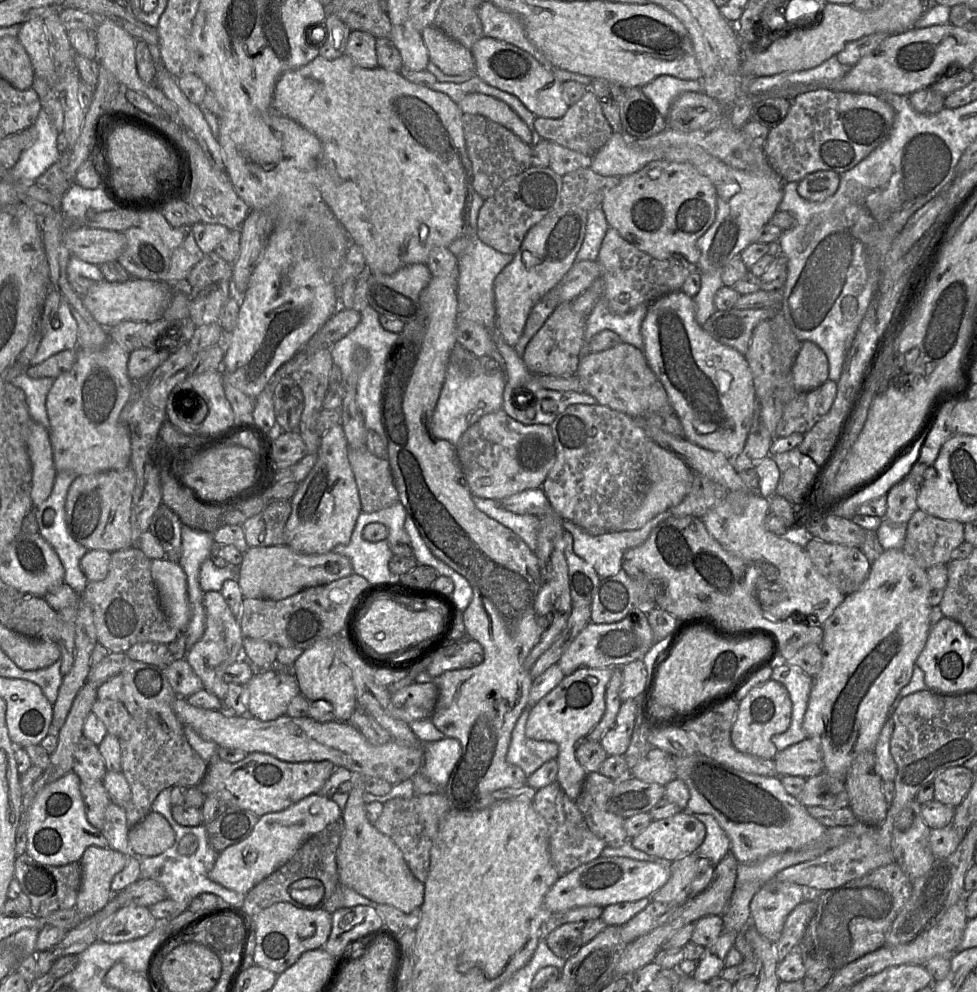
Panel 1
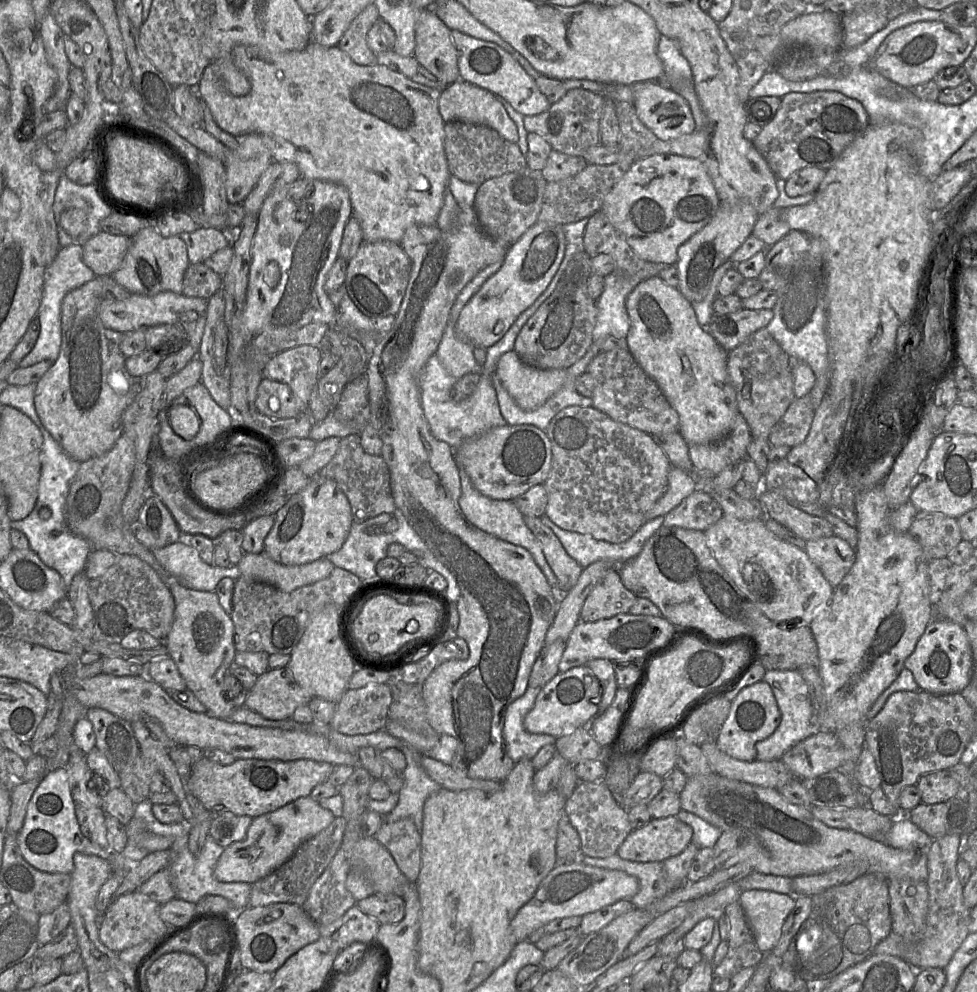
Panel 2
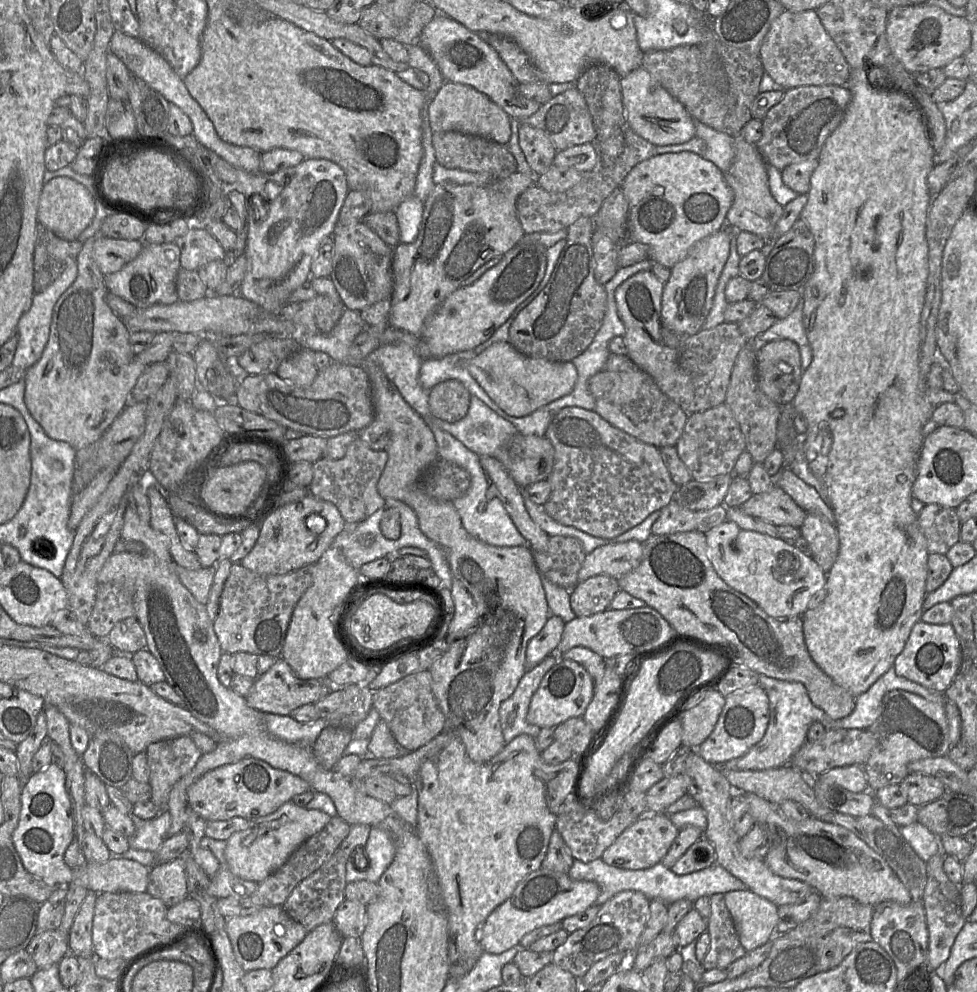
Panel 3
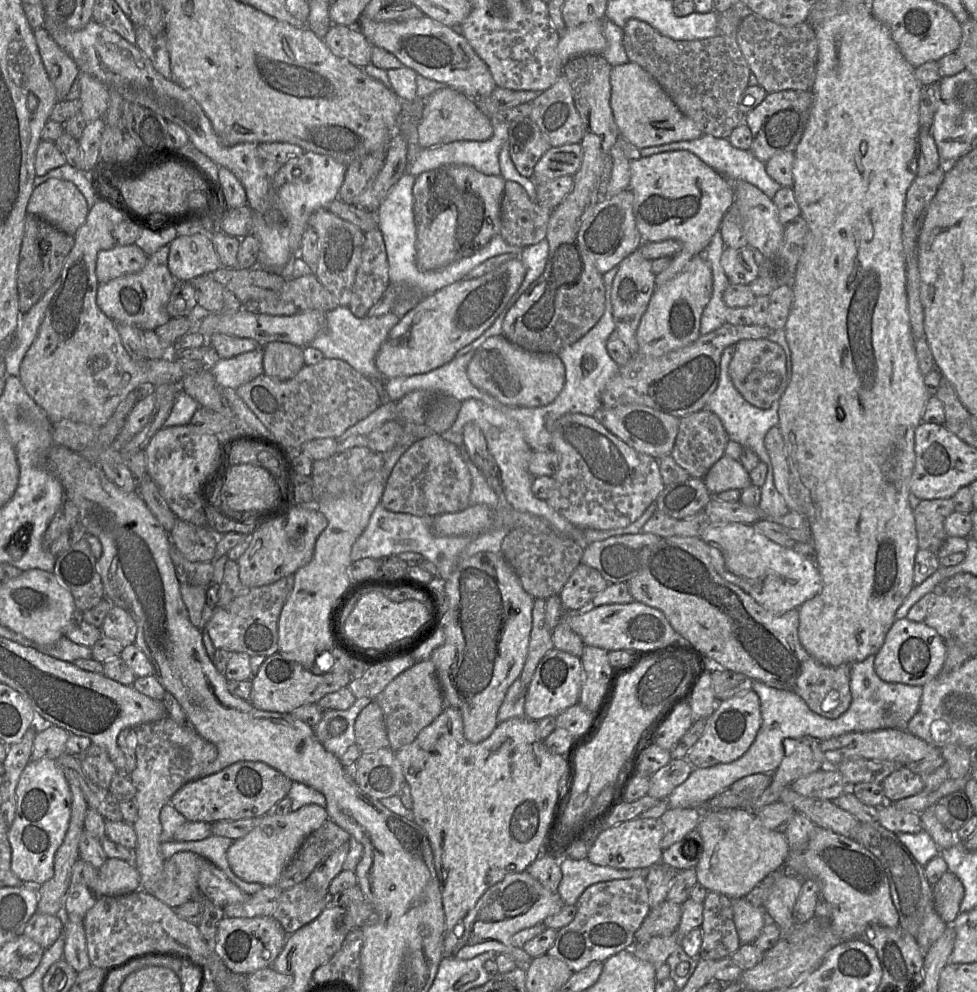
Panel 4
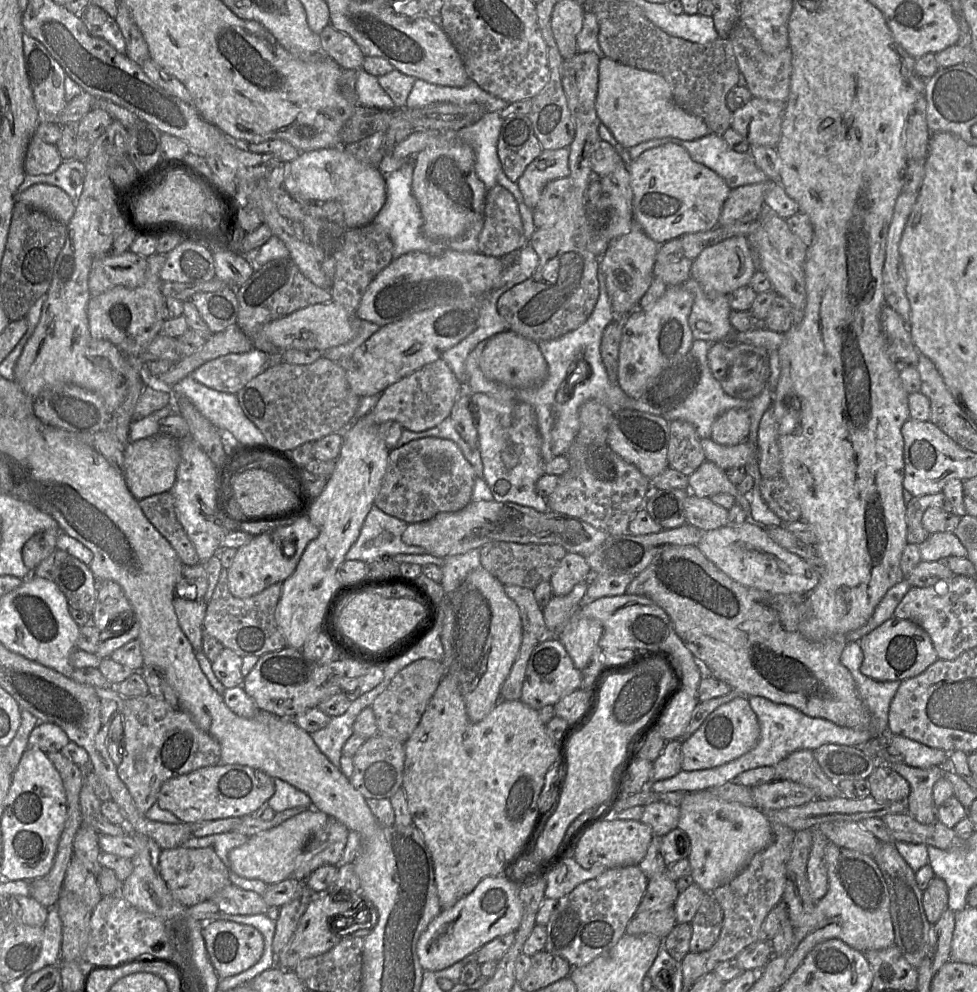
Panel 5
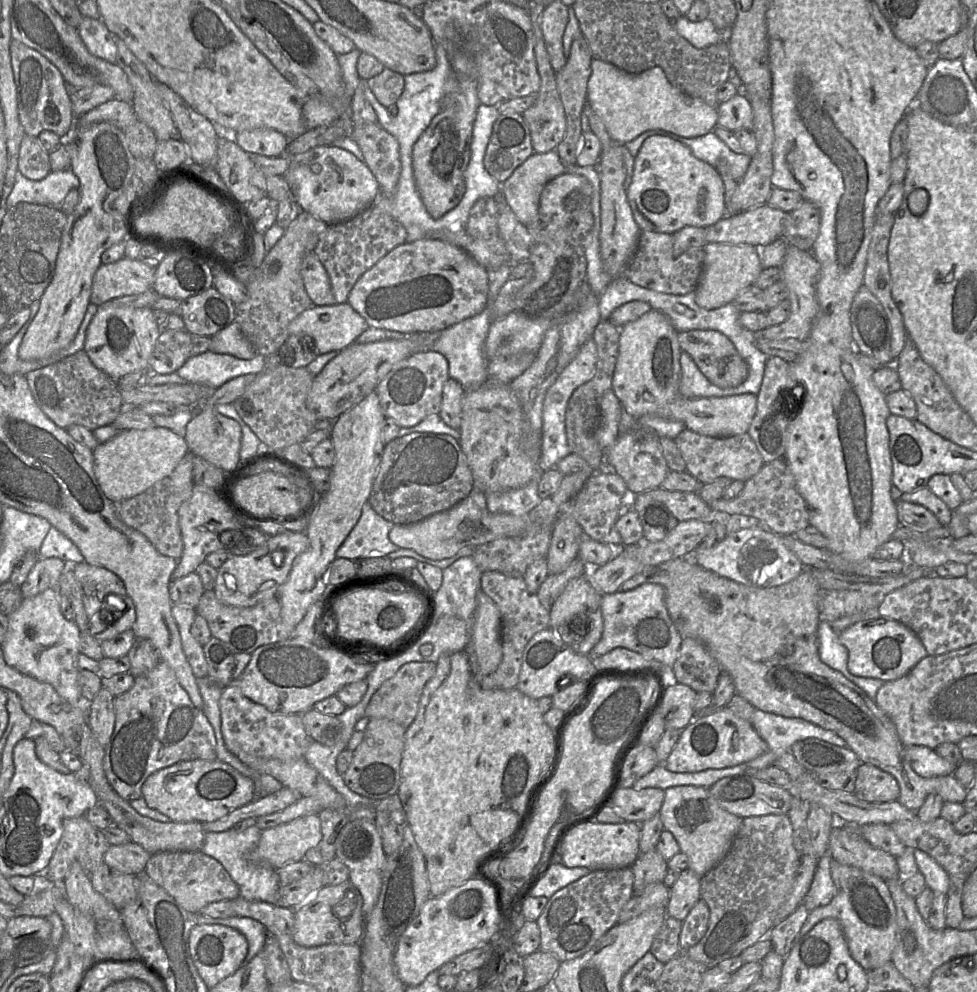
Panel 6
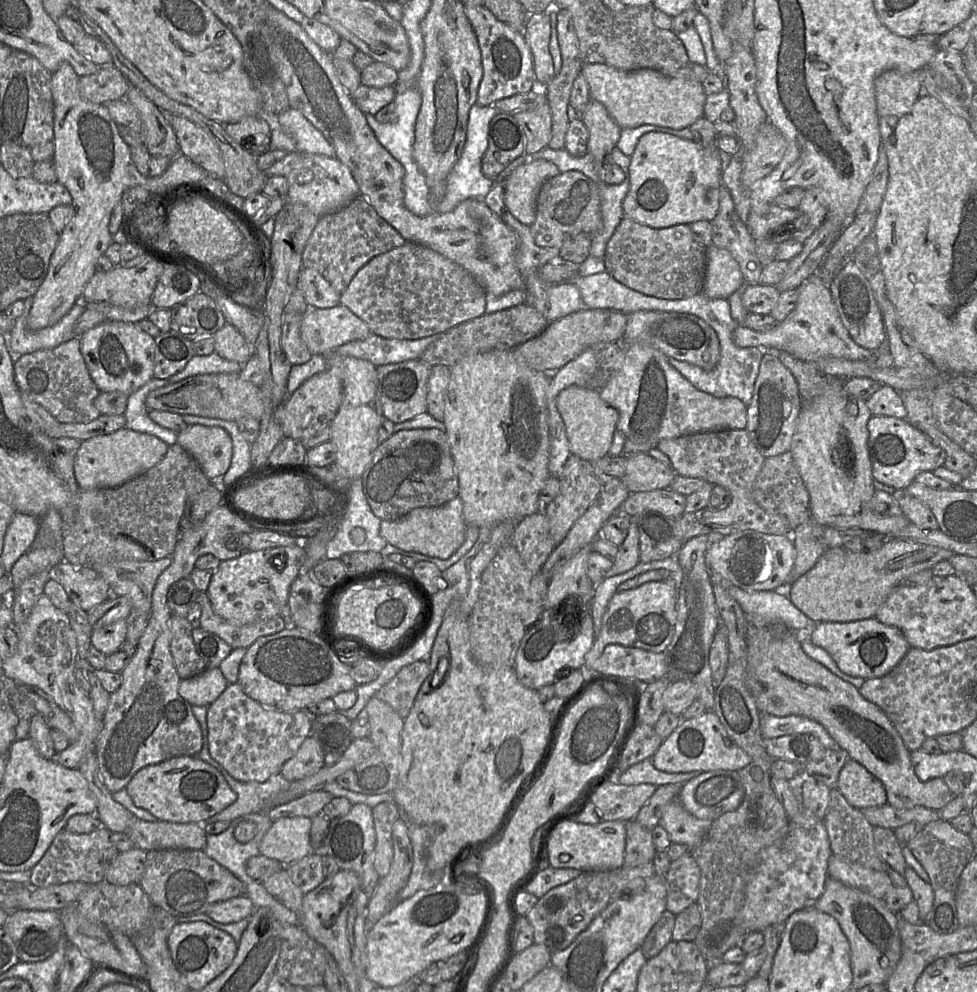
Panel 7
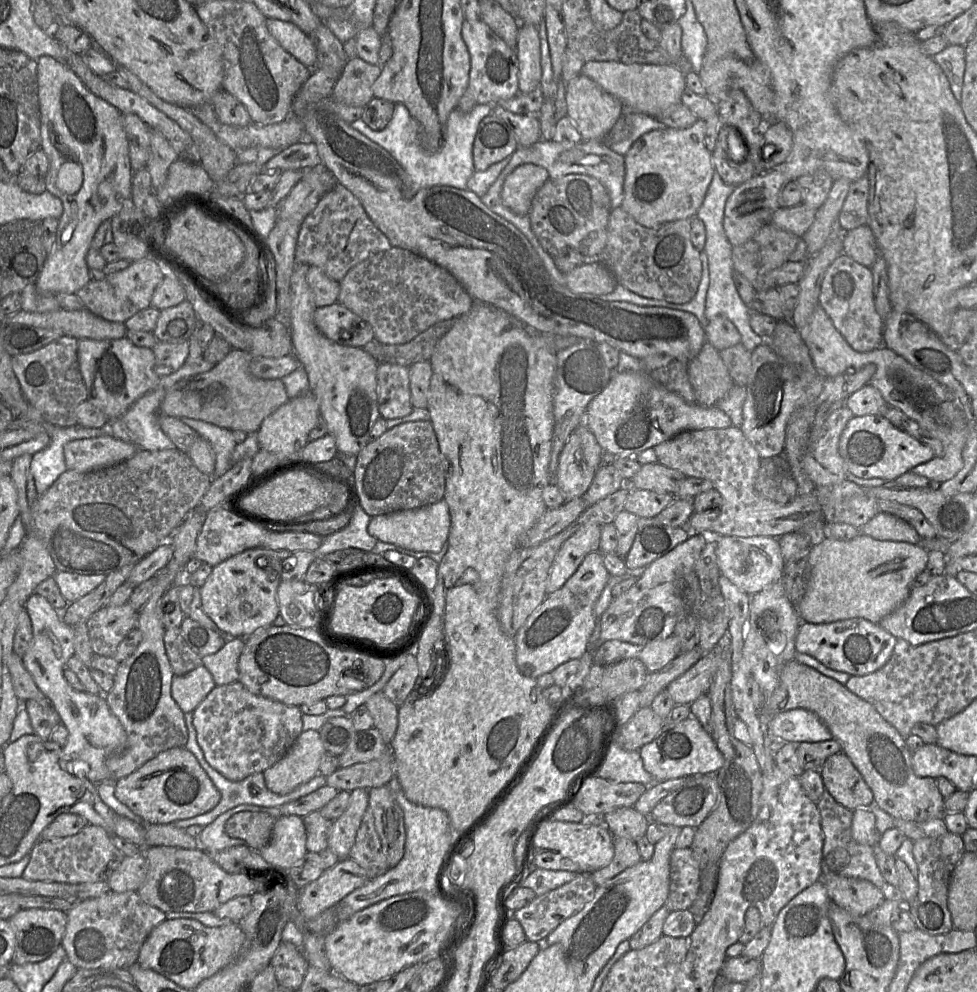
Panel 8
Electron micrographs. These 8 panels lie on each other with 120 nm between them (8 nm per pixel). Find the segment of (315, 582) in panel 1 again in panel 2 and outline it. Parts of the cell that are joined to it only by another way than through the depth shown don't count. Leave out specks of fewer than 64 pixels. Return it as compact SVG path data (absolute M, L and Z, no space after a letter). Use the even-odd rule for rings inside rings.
M244 553L238 563L240 577L263 582L284 592L328 577L335 565L326 557L301 565L284 565L261 553Z

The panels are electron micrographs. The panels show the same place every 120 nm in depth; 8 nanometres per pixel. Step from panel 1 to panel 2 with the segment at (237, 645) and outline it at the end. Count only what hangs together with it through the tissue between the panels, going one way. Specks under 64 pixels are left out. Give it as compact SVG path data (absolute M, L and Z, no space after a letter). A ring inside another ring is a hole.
M166 577L175 602L174 620L163 642L169 657L175 662L185 680L186 688L206 707L207 713L221 719L230 719L236 706L224 696L224 676L234 666L236 649L234 624L231 616L219 603L215 591L187 588L181 582Z

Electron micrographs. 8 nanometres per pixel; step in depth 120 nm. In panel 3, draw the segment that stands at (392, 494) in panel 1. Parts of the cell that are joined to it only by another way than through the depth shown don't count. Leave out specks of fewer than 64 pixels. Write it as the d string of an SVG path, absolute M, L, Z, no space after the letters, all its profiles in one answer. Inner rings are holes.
M359 437L349 445L343 458L321 458L313 464L309 492L320 500L333 503L347 523L360 523L386 506L386 500L380 496L377 484L387 461L388 453L385 450L373 450Z

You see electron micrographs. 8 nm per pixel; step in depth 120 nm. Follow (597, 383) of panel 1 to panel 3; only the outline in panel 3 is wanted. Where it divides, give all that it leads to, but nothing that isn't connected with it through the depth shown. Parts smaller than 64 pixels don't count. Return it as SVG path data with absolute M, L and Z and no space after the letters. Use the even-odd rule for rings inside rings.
M610 355L603 370L615 373L616 382L609 392L596 400L594 412L612 426L645 444L657 448L675 446L690 415L665 395L653 378L627 355Z

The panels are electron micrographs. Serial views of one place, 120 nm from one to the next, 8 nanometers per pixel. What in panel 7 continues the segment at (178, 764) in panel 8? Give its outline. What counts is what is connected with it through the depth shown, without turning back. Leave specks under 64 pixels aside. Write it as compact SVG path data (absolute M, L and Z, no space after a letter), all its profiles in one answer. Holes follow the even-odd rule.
M178 756L145 766L133 776L125 790L137 807L147 810L158 821L173 823L204 821L234 803L237 798L237 794L230 788L224 776L198 756Z

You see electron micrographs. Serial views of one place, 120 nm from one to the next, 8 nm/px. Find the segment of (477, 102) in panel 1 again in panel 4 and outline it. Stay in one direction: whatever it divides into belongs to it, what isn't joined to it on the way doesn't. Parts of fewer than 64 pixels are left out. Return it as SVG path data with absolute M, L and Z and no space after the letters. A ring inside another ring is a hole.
M445 87L427 98L417 131L419 145L428 149L454 141L488 140L493 135L493 123L470 97L451 87Z

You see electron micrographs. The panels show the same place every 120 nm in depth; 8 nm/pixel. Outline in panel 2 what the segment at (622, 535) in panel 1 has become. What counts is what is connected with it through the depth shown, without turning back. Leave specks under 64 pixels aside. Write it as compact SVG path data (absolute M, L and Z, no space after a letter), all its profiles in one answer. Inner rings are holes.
M543 514L540 520L558 537L564 549L583 568L599 560L614 561L617 564L635 557L646 541L662 526L665 516L658 516L643 524L630 538L620 543L595 539L589 534L562 529Z

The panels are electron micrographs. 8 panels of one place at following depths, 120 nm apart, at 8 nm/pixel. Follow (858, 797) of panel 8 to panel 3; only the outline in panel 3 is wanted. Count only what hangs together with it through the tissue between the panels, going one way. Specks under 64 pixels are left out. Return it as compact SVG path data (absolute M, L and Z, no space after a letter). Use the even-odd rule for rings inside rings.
M910 773L900 785L906 789L908 802L918 807L939 799L947 792L938 778L924 773Z

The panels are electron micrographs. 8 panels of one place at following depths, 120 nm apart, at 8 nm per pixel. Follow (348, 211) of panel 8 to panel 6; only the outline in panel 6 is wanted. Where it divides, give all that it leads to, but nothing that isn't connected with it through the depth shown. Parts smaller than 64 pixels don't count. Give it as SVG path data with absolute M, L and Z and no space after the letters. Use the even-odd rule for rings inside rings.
M372 204L350 220L328 225L313 249L329 276L336 303L347 303L357 280L391 250L406 241L404 227Z

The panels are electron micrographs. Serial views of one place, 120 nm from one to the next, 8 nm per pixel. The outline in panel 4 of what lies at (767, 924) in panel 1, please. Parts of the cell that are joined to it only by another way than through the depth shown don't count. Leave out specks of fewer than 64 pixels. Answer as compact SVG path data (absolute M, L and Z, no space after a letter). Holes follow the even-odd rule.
M744 897L731 899L734 923L742 944L754 944L770 921L764 909L753 906Z

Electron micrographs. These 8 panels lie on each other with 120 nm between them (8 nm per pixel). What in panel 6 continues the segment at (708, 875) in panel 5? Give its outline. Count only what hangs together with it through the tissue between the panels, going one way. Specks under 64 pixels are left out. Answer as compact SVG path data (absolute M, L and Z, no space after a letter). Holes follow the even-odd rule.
M689 785L664 790L664 800L659 814L664 829L674 835L681 852L688 857L689 869L700 878L727 855L743 820L723 809L711 796L708 788Z

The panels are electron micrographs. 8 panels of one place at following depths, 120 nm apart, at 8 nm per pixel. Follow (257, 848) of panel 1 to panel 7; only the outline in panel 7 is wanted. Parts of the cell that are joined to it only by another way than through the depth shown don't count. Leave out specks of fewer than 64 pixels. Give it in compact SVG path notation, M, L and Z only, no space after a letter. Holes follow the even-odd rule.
M308 817L280 818L274 821L260 842L260 855L277 860L286 867L300 861L314 852L310 837L311 826L312 821Z

